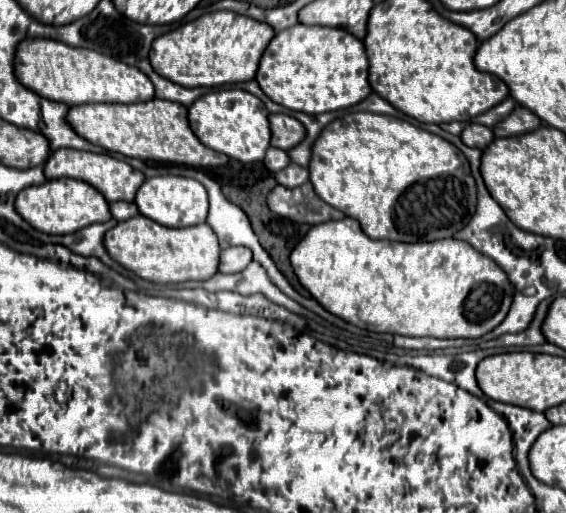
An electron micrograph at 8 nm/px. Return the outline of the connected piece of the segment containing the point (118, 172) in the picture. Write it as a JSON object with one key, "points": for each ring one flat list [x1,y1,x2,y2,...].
{"points":[[58,149,52,151,48,161,44,163,44,175,46,179,60,179,60,177,72,177,90,183,92,187,100,189,100,193,112,203,112,201,134,201,134,193,140,189,142,181,146,179,144,173,136,171,128,163,114,159,106,153,92,153,92,151,78,151,78,149]]}

